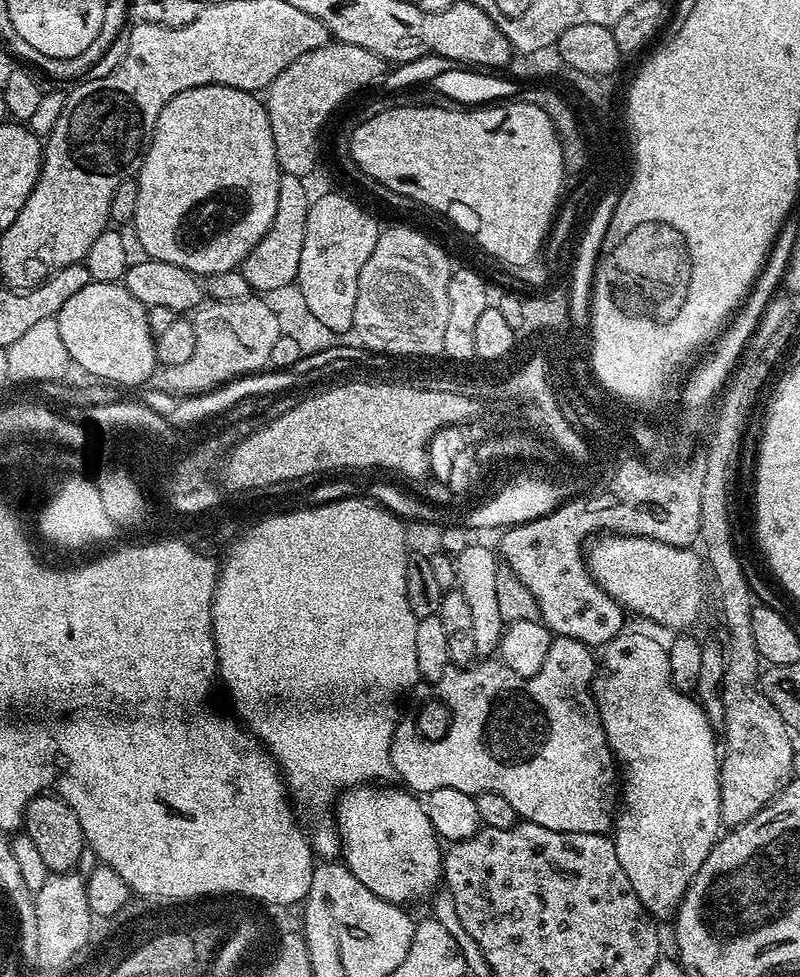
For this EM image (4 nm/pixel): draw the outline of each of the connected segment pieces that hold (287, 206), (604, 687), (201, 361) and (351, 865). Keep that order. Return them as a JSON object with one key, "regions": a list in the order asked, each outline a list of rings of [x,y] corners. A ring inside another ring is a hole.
{"regions":[[[[281,175],[276,221],[272,223],[271,230],[260,239],[258,246],[254,246],[250,254],[246,254],[243,264],[238,269],[246,278],[248,285],[252,287],[253,293],[268,294],[264,292],[276,292],[287,284],[290,286],[296,284],[298,262],[302,262],[302,238],[306,238],[308,205],[300,178]]],[[[625,630],[620,635],[614,637],[610,643],[603,645],[601,655],[598,660],[598,671],[594,681],[594,695],[596,697],[596,708],[600,711],[600,721],[604,727],[604,733],[608,739],[608,744],[612,748],[612,755],[618,765],[619,775],[622,777],[622,803],[618,808],[618,815],[614,820],[614,839],[616,842],[616,849],[618,850],[618,862],[622,862],[622,870],[626,870],[626,878],[630,878],[630,886],[634,886],[634,894],[638,894],[638,898],[642,902],[642,906],[648,912],[648,915],[653,918],[659,918],[659,916],[668,916],[668,918],[675,917],[676,910],[679,908],[682,898],[686,894],[686,890],[690,886],[690,882],[694,878],[694,874],[698,874],[698,870],[702,866],[702,862],[706,862],[706,854],[710,854],[710,850],[716,845],[716,841],[722,832],[722,825],[720,823],[720,756],[718,755],[718,736],[714,733],[714,725],[708,720],[708,715],[704,713],[704,707],[700,705],[699,699],[693,698],[687,692],[679,692],[674,686],[672,681],[672,675],[670,674],[670,662],[668,661],[667,647],[662,643],[659,644],[652,636],[647,636],[644,632],[631,632],[631,630]]],[[[253,294],[241,300],[212,300],[195,309],[191,317],[196,339],[194,354],[187,362],[182,362],[182,366],[161,367],[154,387],[177,397],[196,396],[211,392],[237,377],[267,369],[274,342],[278,342],[282,328],[275,310],[264,300],[267,299]]],[[[360,784],[341,792],[334,804],[334,827],[340,834],[343,863],[359,878],[362,886],[366,886],[366,890],[378,894],[386,902],[409,906],[415,900],[427,901],[437,891],[442,878],[442,841],[426,814],[421,797],[403,787],[388,787],[392,786]]]]}

